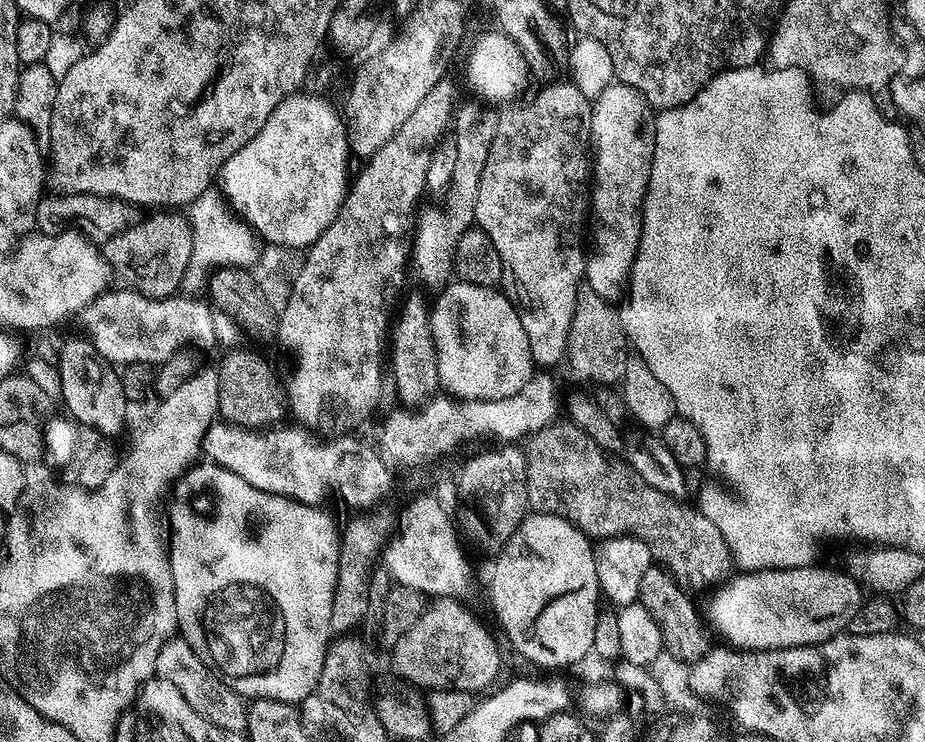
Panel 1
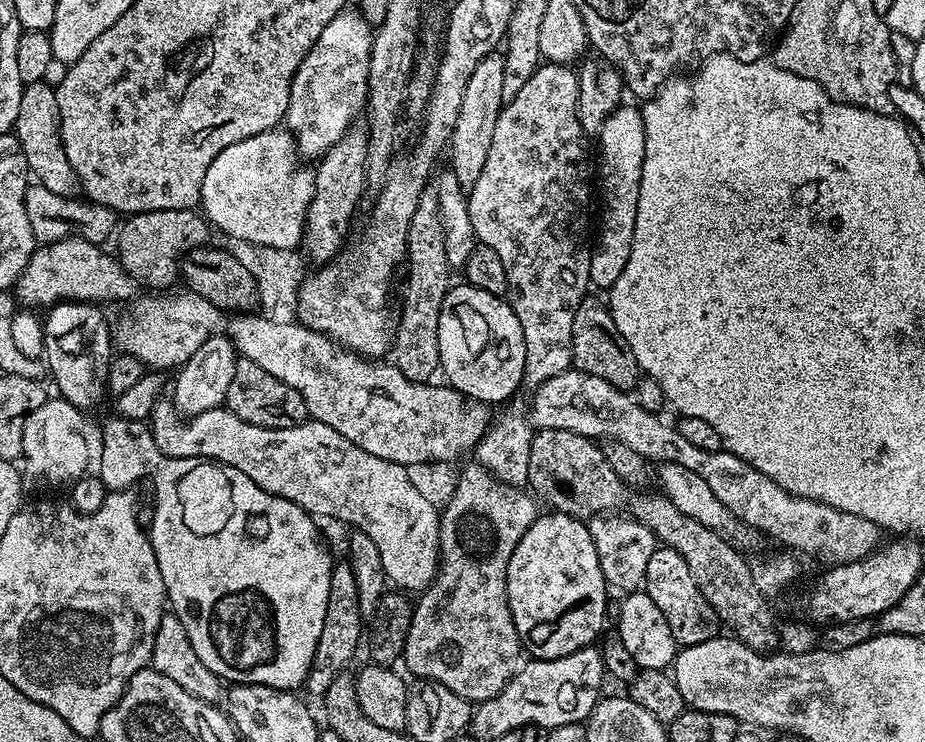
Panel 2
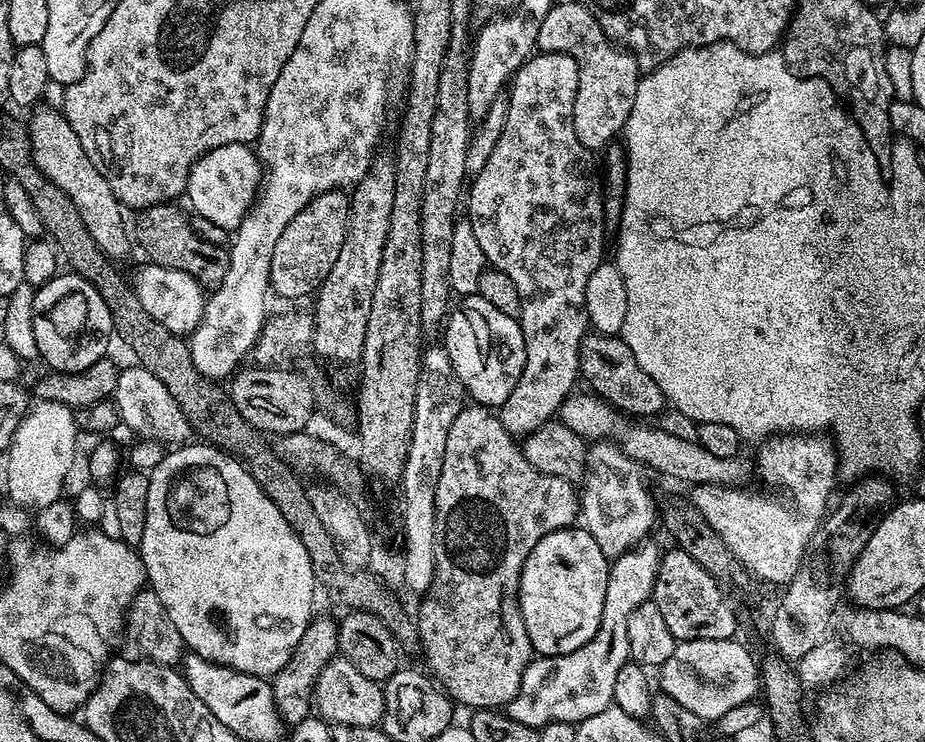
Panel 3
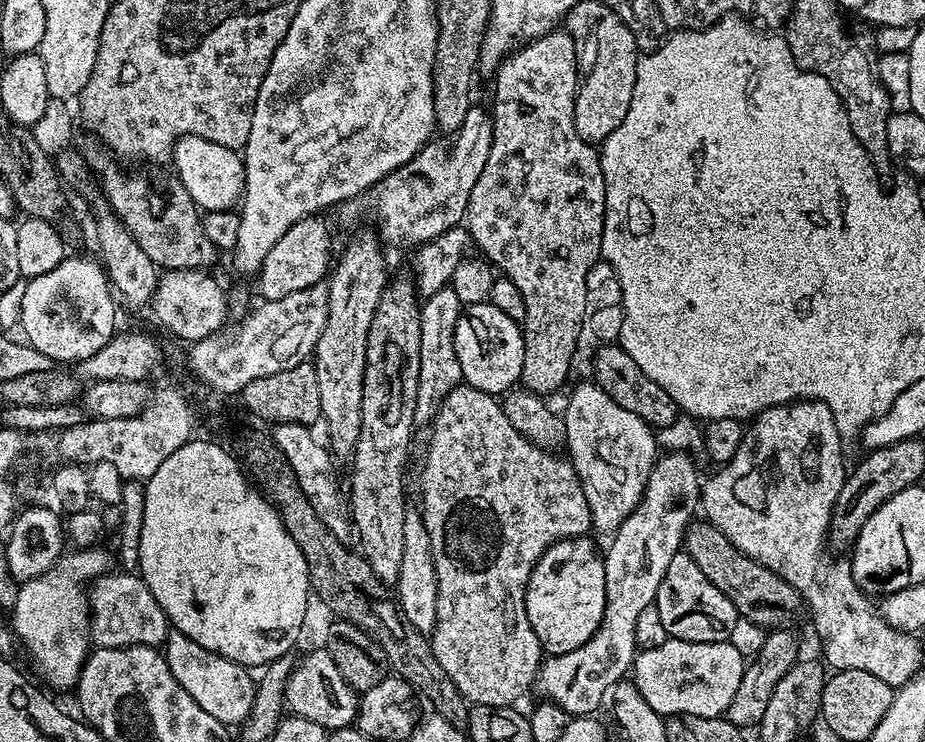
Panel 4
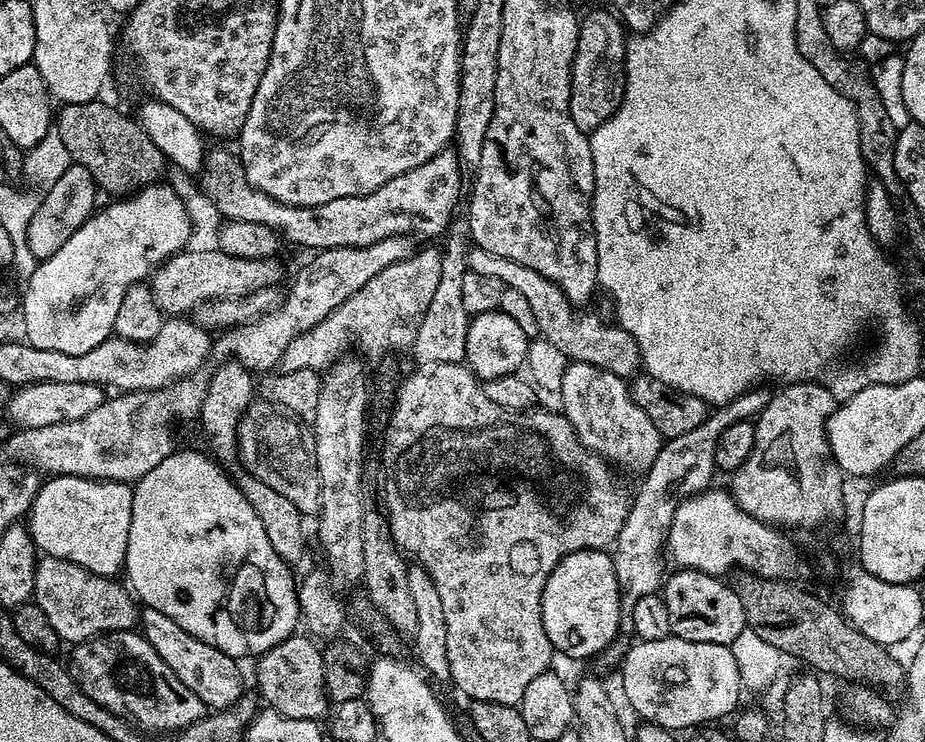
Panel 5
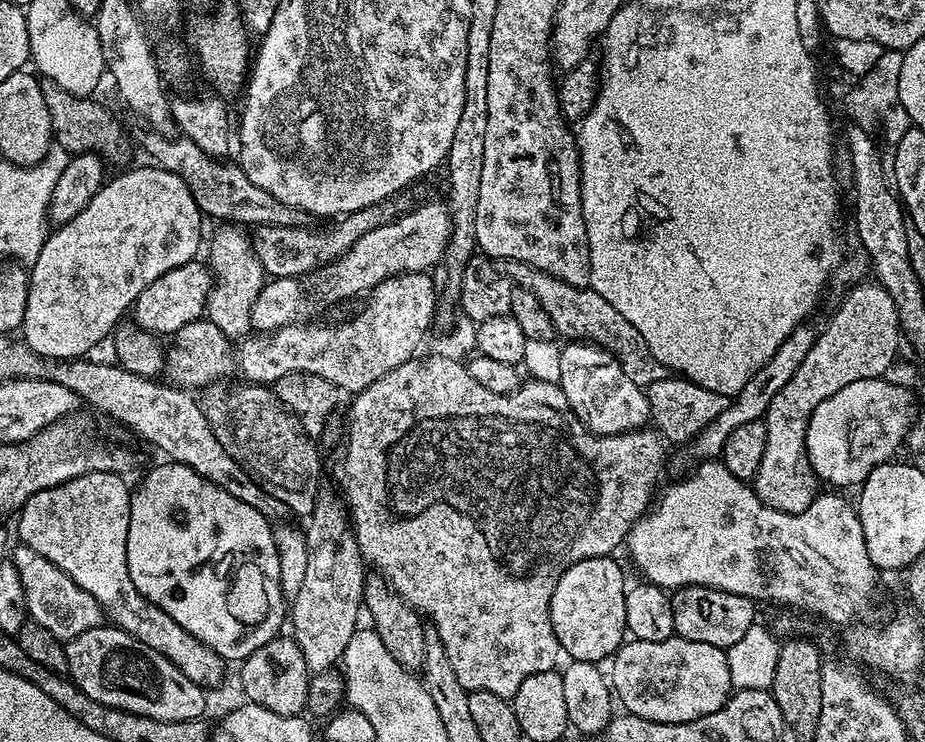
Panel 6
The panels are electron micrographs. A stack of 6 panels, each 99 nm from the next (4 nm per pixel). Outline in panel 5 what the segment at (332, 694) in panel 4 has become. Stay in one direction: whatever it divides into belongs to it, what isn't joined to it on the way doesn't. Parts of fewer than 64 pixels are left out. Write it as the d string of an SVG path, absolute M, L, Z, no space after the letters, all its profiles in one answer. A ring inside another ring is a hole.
M293 634L288 636L282 642L278 642L278 646L274 646L263 656L259 657L256 668L256 688L259 699L264 700L269 709L278 714L282 714L286 718L298 718L299 720L315 720L321 719L320 715L327 713L330 708L328 692L324 688L324 654L318 647L315 648L311 644L313 641L307 635Z

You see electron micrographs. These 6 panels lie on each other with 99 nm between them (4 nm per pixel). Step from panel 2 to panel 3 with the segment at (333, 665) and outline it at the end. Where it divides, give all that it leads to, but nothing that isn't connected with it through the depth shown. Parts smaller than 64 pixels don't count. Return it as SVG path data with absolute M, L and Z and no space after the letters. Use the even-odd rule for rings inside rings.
M328 616L322 617L321 620L320 617L313 619L302 638L302 642L298 642L290 662L270 680L274 702L285 725L295 726L309 719L314 708L313 700L318 674L322 674L322 670L331 660L337 659L339 652L340 637L338 635L337 621L335 619L332 621Z

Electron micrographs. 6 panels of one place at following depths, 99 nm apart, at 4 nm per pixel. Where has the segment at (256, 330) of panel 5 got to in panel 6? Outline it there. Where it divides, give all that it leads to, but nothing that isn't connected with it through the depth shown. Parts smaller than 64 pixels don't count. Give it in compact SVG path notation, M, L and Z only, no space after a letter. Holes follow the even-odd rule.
M447 203L424 204L413 212L407 212L389 224L362 234L362 238L358 238L346 254L318 269L318 274L313 275L311 280L314 287L320 288L320 296L326 303L334 304L358 292L371 293L387 276L401 276L403 272L428 272L443 261L452 235L452 214Z

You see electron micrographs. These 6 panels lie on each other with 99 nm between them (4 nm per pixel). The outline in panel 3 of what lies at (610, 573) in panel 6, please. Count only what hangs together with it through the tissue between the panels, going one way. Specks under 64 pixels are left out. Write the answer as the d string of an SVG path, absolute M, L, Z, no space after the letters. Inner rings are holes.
M583 526L559 528L530 550L520 575L520 613L533 653L570 654L594 638L604 617L609 567L609 557L598 550L598 542Z

